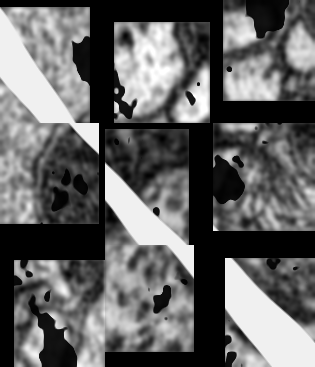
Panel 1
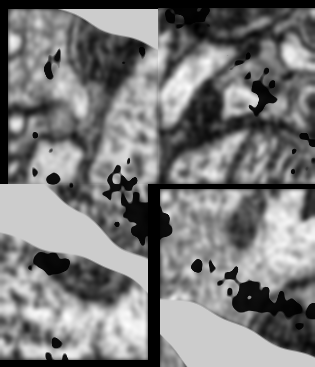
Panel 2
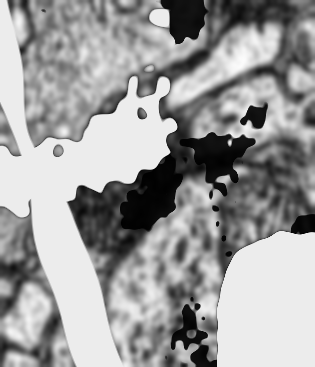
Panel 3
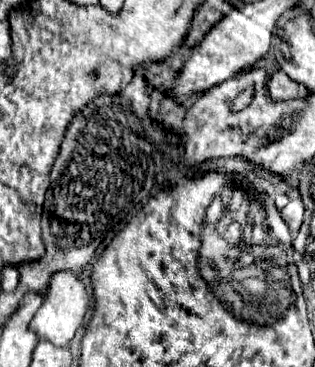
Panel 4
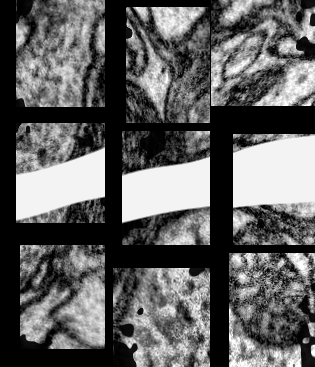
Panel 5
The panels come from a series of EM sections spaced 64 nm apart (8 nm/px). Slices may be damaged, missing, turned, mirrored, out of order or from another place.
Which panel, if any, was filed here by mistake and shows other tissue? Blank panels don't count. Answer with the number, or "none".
none

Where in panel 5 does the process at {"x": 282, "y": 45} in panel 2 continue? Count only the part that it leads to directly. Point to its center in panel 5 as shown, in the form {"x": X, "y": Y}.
{"x": 287, "y": 47}

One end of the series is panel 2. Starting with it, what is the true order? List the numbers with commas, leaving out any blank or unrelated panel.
2, 1, 3, 4, 5

